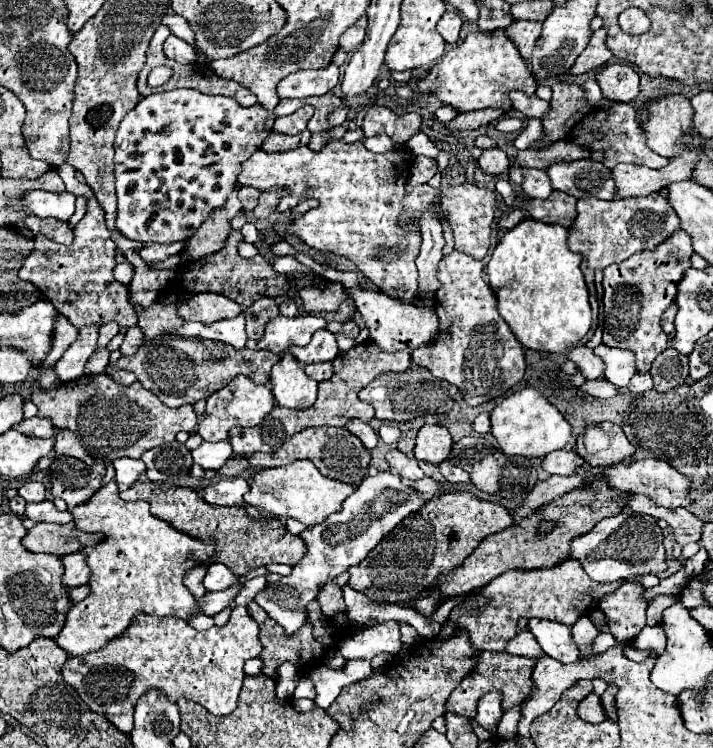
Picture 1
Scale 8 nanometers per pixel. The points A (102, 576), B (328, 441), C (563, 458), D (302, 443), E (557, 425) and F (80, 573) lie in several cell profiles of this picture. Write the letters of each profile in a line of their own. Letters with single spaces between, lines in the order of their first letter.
A
B D
C
E
F

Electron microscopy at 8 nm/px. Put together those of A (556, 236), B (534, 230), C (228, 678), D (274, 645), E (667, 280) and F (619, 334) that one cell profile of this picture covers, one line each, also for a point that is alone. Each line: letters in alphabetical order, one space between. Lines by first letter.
A B
C
D
E F

